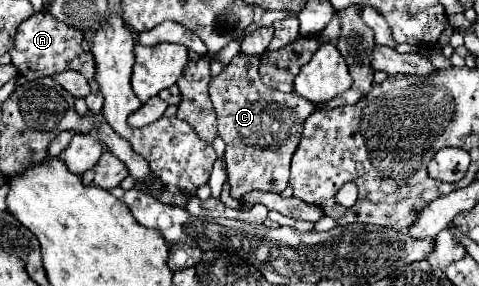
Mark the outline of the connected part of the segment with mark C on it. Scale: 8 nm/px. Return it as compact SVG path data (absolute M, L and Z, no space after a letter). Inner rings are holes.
M243 53L233 57L233 61L221 71L221 75L211 79L209 95L213 101L215 113L217 113L219 137L227 145L225 165L227 165L227 173L229 173L231 195L235 199L239 199L241 195L245 195L251 189L283 193L289 185L289 163L291 163L291 157L301 141L303 123L315 111L315 105L309 105L309 101L297 97L295 91L281 93L281 91L269 89L259 77L259 57L243 55Z

